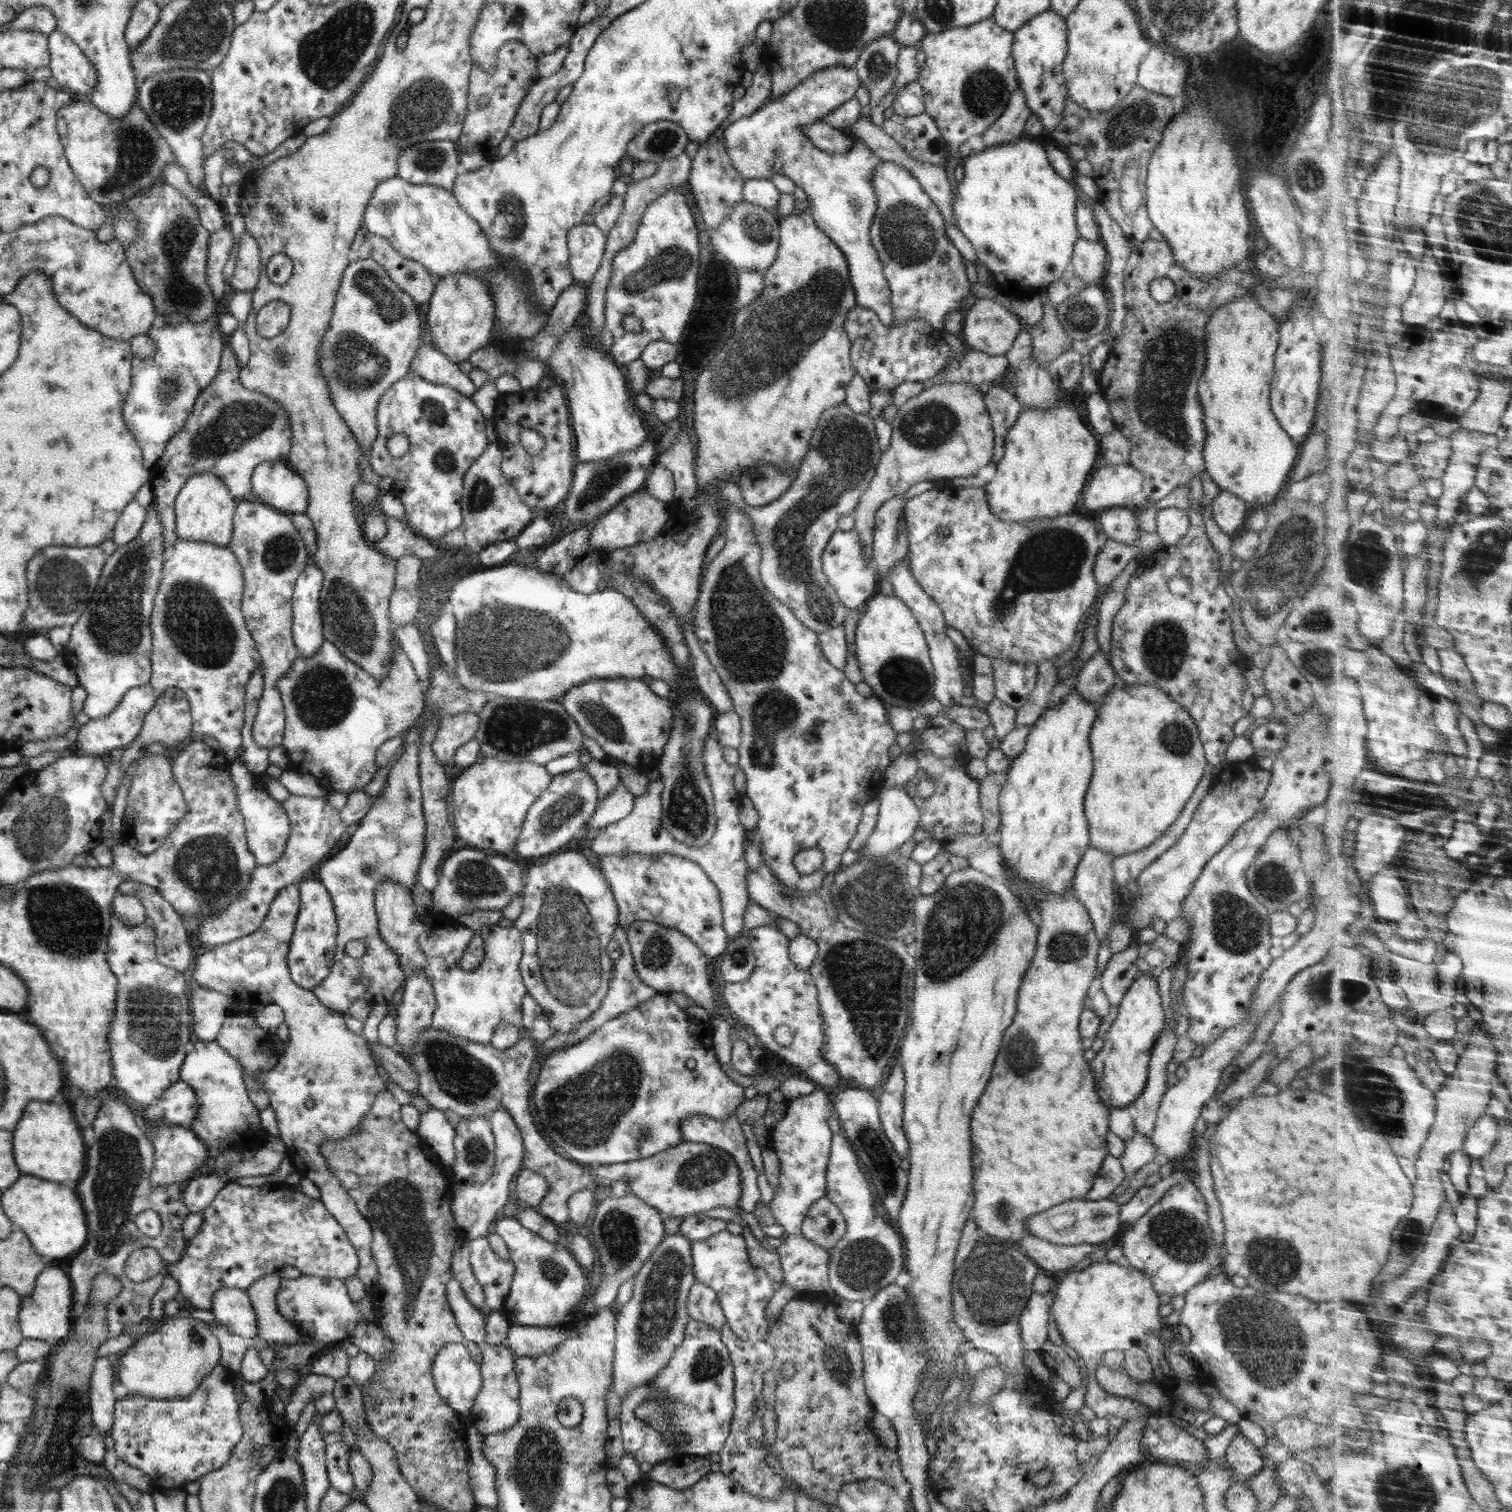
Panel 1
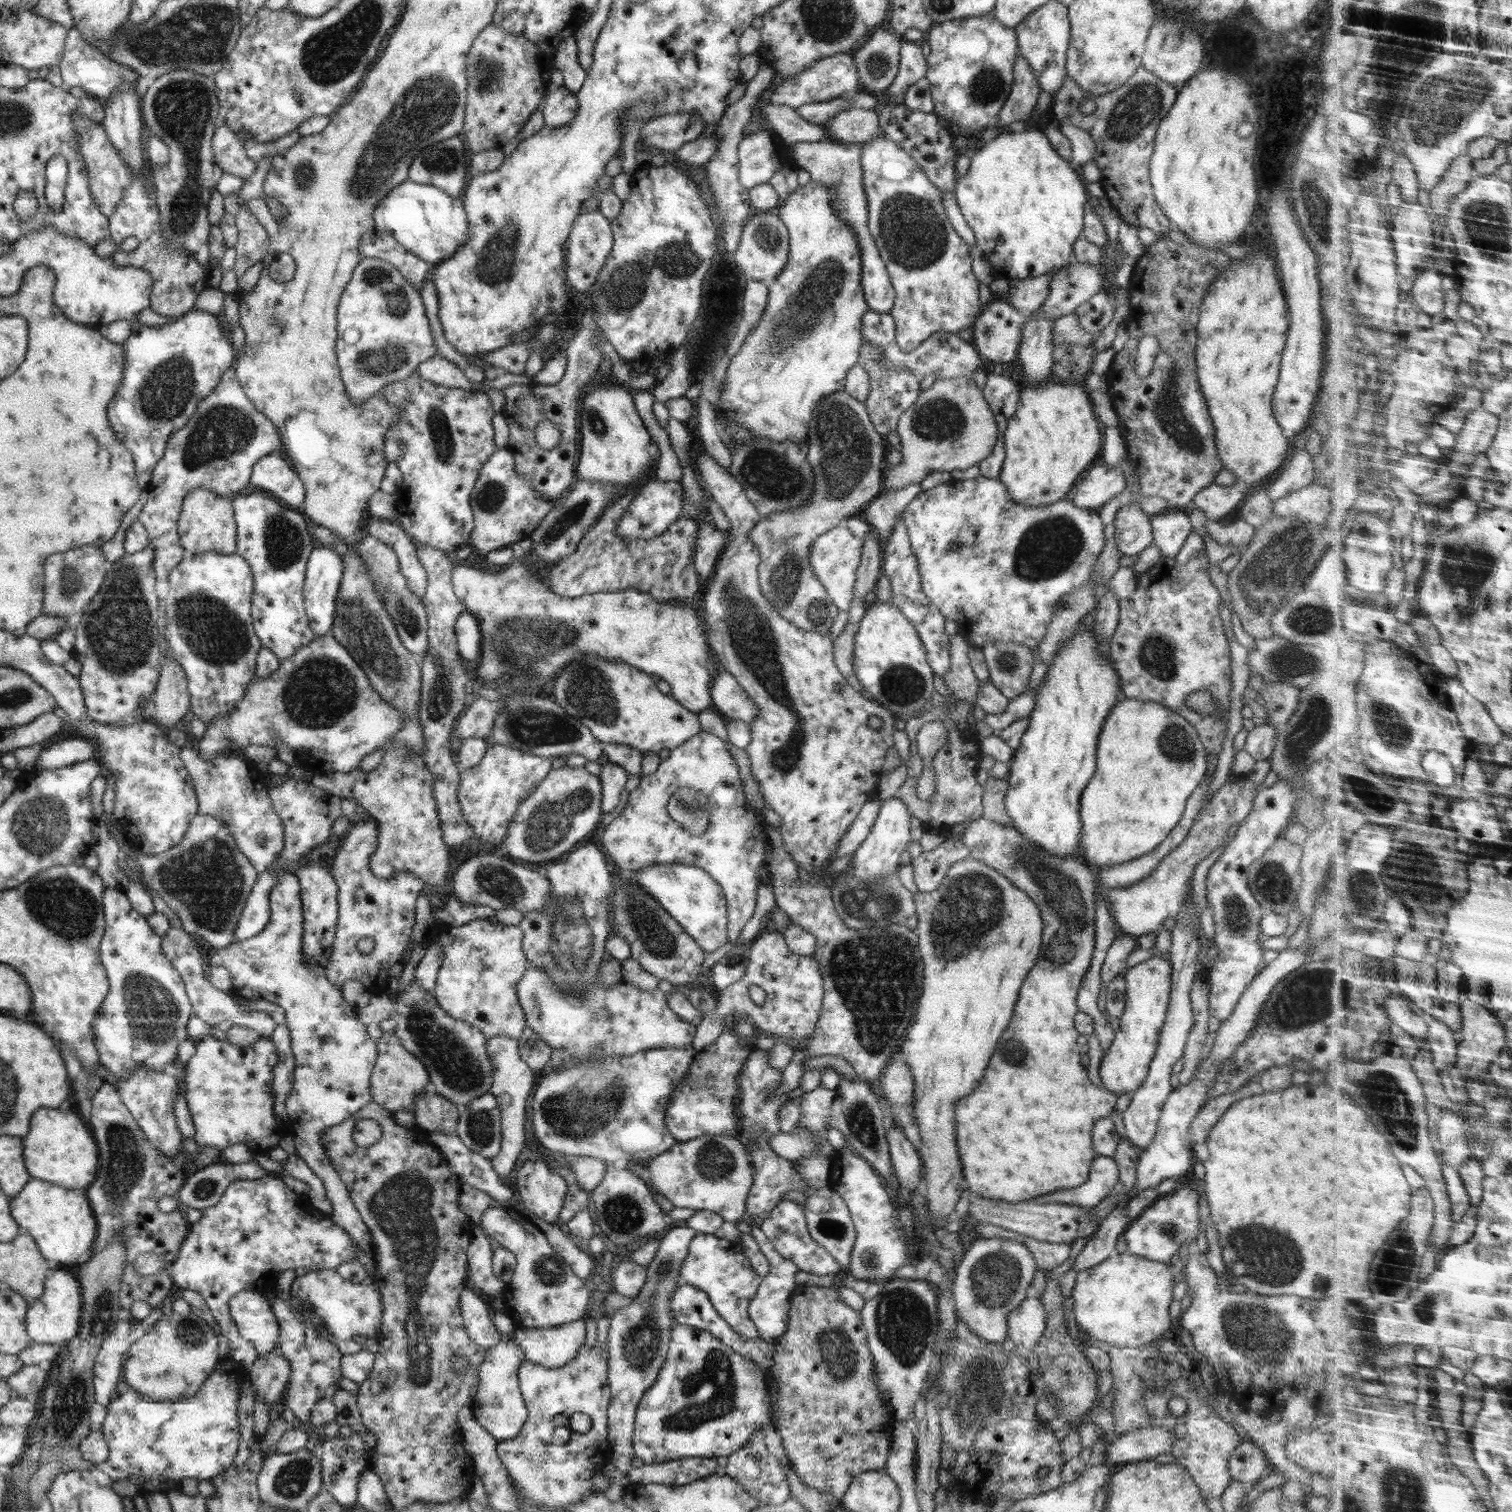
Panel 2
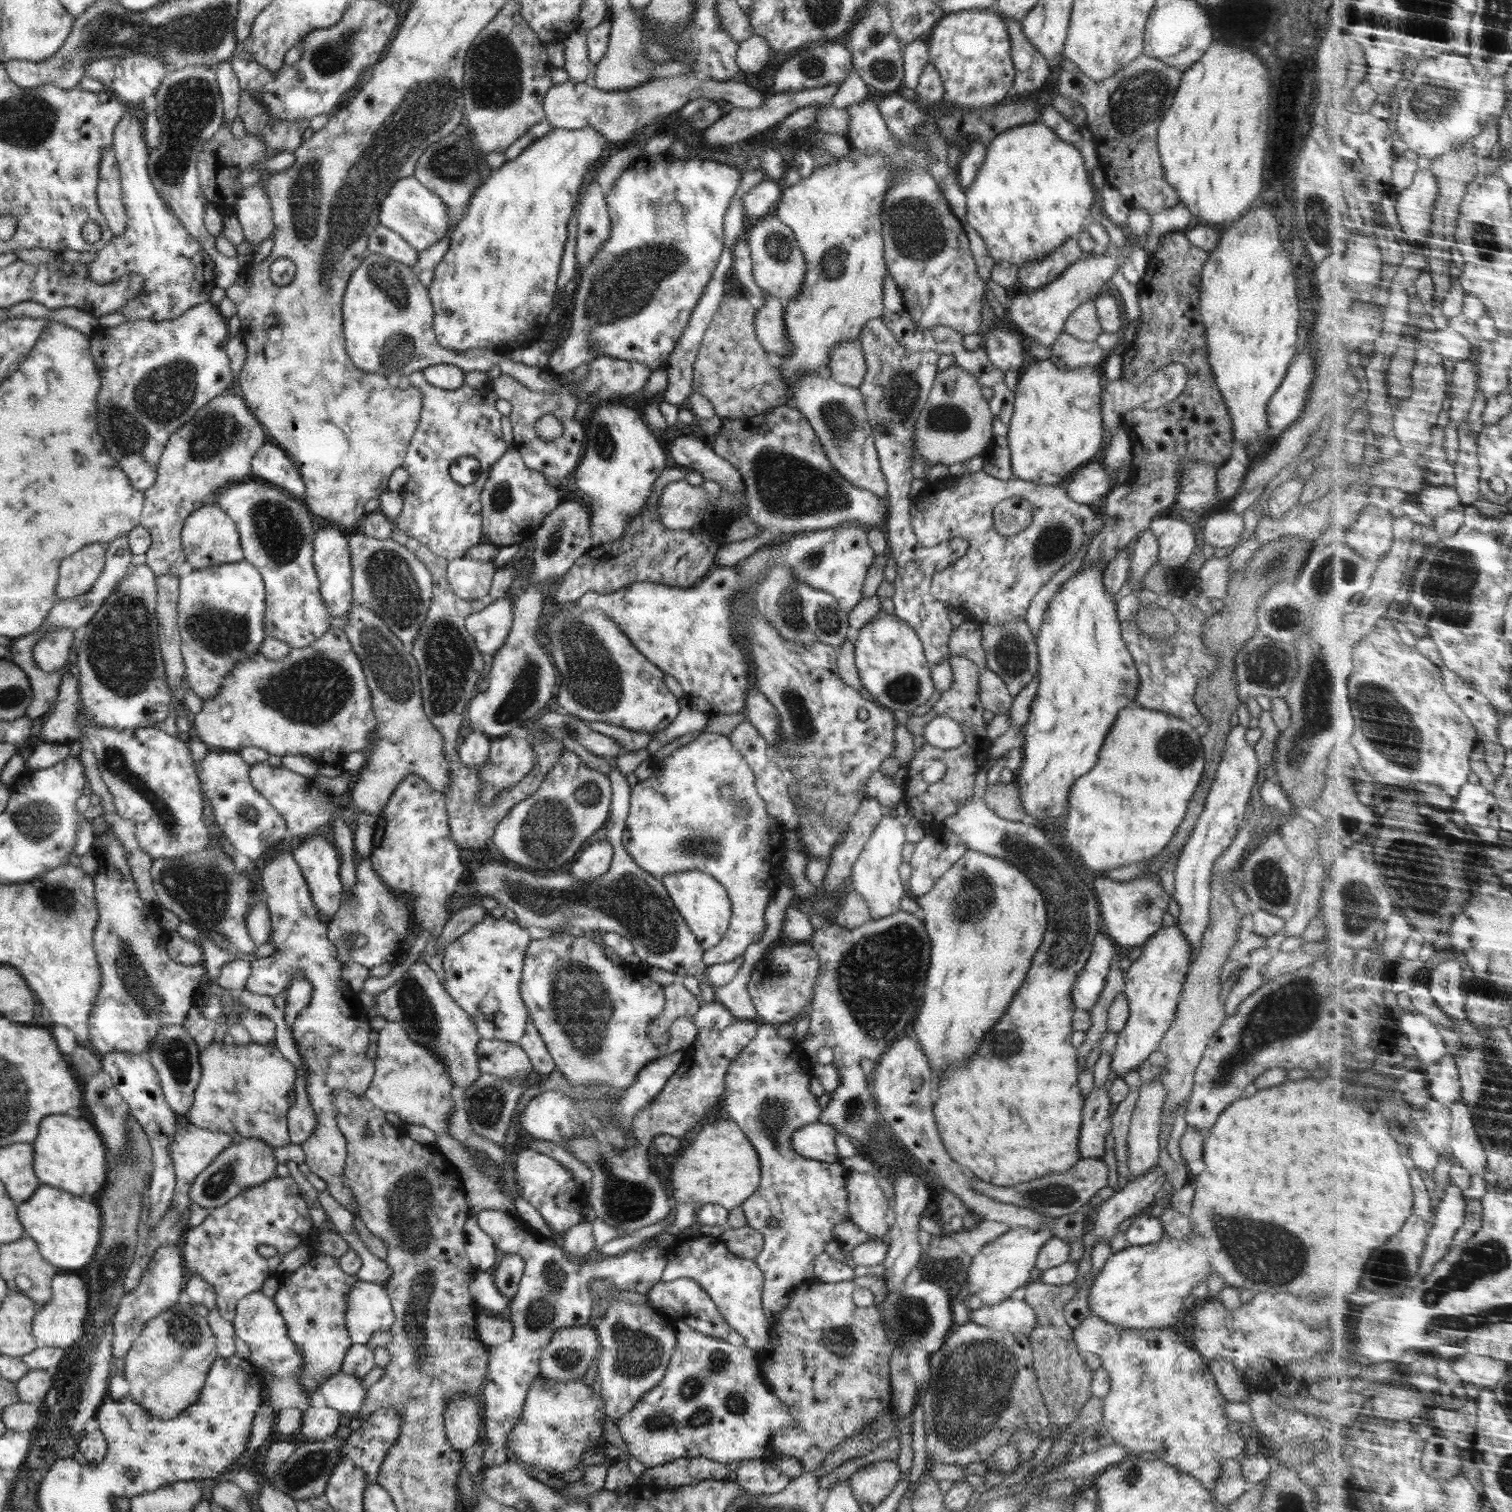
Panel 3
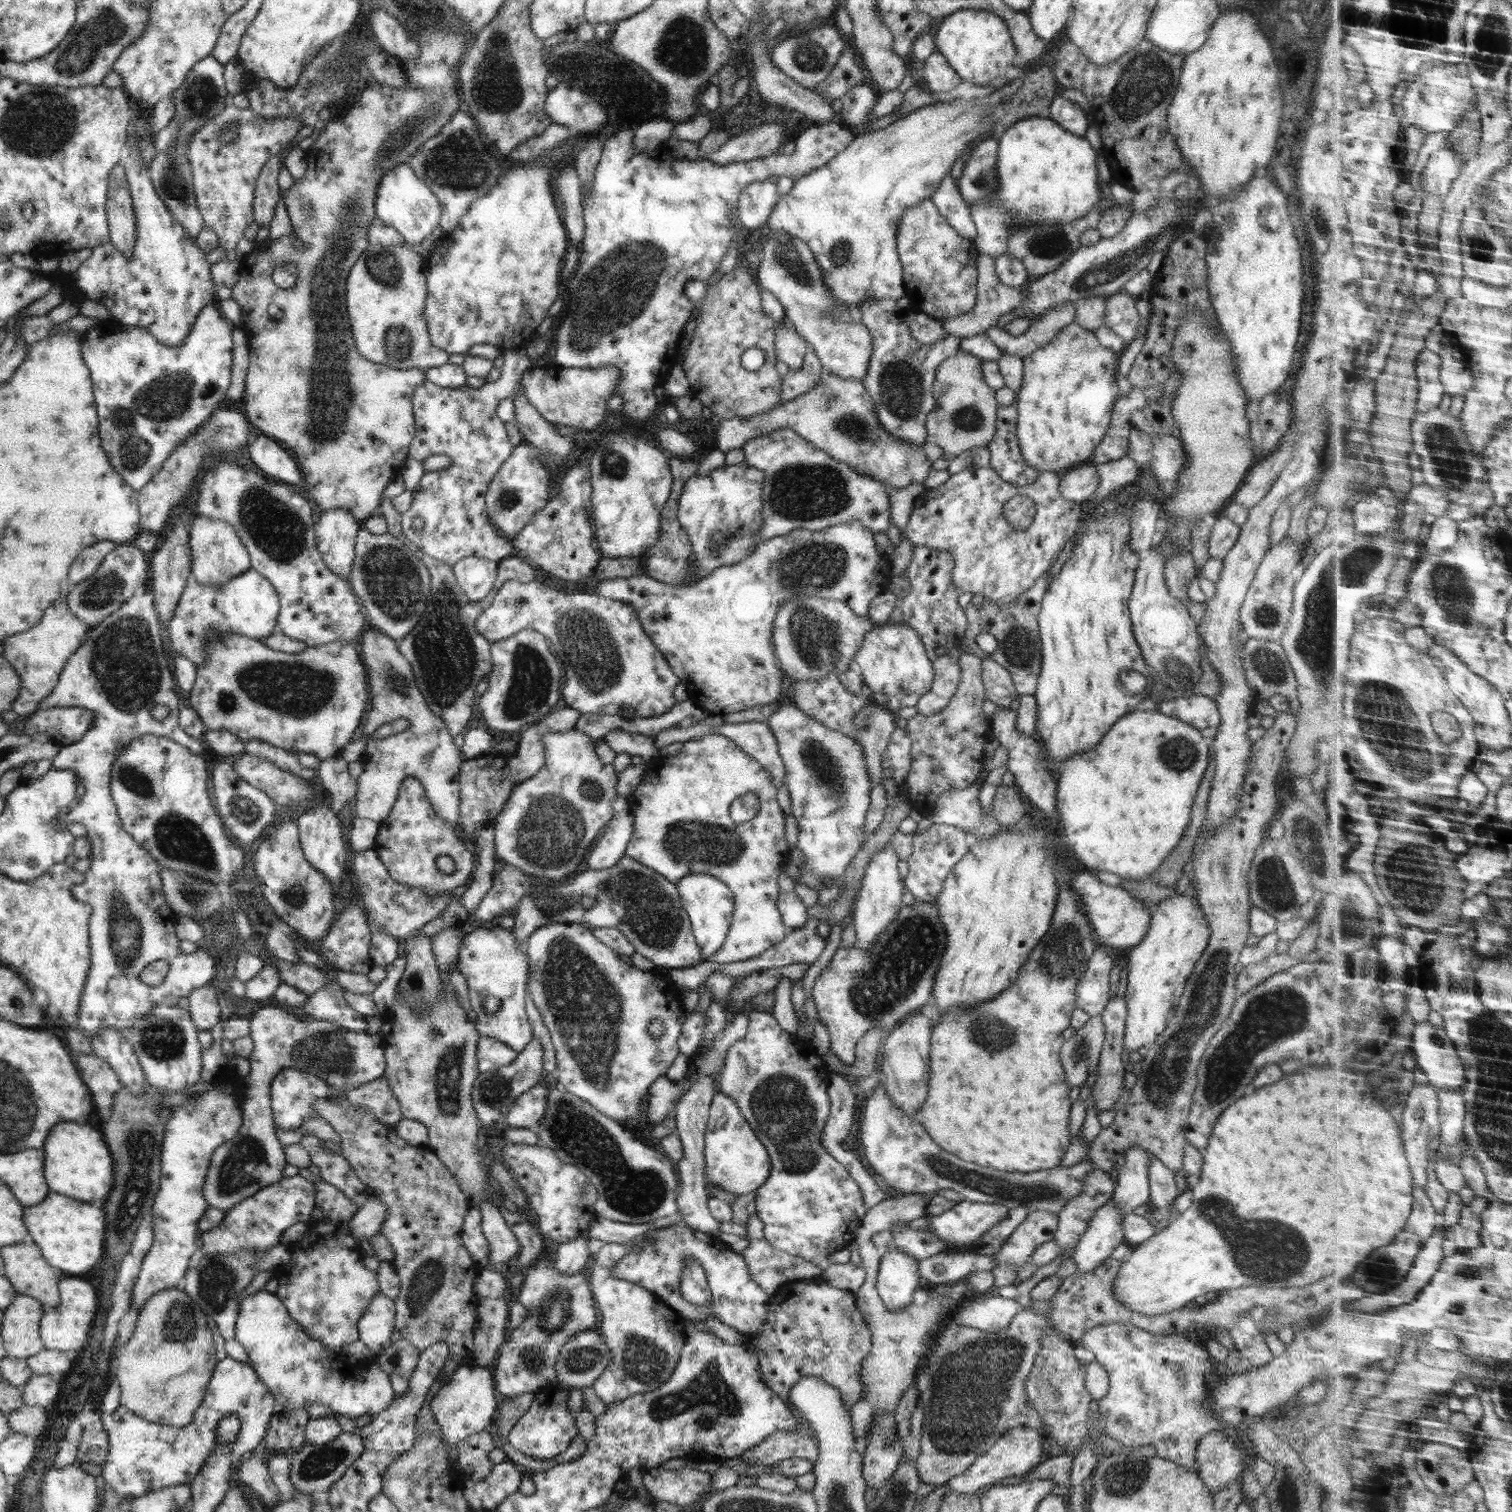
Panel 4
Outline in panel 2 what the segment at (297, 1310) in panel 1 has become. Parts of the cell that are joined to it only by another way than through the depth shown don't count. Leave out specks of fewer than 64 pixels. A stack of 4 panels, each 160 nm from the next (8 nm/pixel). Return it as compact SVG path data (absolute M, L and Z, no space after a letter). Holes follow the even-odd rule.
M336 1269L319 1272L312 1270L294 1278L291 1296L310 1303L325 1328L334 1337L348 1340L358 1335L372 1339L380 1332L383 1317L382 1295L372 1276L366 1277L360 1284L353 1284L352 1281L343 1279Z

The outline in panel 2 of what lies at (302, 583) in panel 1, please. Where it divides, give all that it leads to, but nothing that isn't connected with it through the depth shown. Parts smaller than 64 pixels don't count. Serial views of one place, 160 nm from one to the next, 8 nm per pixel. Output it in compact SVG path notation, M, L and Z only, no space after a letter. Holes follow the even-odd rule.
M320 545L313 547L305 572L303 599L306 616L309 618L309 627L317 636L326 635L332 628L336 612L336 597L340 590L343 570L343 559L337 551Z

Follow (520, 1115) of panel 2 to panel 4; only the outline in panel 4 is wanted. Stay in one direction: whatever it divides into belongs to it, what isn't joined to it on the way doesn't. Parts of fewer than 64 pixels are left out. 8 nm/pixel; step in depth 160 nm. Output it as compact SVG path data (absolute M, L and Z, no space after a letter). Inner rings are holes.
M481 1035L477 1042L477 1067L480 1073L487 1073L501 1066L508 1066L517 1052L497 1038Z

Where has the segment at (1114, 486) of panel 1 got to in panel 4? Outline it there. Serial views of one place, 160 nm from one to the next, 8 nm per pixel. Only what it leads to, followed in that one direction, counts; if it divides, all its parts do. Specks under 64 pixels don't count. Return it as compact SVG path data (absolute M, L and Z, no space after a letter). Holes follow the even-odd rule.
M1085 465L1071 468L1061 474L1059 491L1064 498L1087 506L1096 492L1099 480L1095 467Z

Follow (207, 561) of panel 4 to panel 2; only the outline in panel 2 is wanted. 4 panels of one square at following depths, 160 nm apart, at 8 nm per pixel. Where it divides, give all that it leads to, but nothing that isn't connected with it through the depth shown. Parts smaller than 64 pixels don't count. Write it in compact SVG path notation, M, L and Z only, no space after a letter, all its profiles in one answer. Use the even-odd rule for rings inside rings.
M197 488L186 493L177 522L180 544L188 554L234 554L237 549L237 524L231 499L222 498L211 490Z

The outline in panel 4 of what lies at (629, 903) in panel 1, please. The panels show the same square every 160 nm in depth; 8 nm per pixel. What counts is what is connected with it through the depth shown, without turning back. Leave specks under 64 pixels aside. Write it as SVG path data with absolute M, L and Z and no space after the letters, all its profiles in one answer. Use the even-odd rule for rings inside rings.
M704 873L687 874L675 885L682 899L682 906L688 913L696 945L700 948L703 960L707 960L721 950L731 927L734 908L733 892L718 878Z

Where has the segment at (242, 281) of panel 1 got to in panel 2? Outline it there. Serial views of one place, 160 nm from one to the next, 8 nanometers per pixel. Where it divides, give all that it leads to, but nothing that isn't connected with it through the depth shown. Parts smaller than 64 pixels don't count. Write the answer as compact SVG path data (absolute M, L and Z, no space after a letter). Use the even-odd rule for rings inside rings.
M244 205L242 211L235 216L235 224L239 231L239 237L234 246L236 249L236 264L233 271L239 279L246 271L248 271L248 268L254 267L256 263L262 262L264 257L266 257L266 254L269 252L269 237L268 233L266 233L266 229L258 223L256 214L245 211Z

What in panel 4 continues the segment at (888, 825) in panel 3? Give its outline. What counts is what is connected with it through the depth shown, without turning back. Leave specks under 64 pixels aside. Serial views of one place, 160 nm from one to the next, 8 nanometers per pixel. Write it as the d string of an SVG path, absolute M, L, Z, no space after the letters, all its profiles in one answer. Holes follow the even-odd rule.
M886 843L881 851L878 851L864 869L862 886L857 892L853 912L852 923L855 926L857 936L855 946L862 952L868 952L870 945L878 938L878 935L889 926L896 918L900 907L903 905L902 896L906 892L902 874L900 874L899 858L896 856L890 843Z

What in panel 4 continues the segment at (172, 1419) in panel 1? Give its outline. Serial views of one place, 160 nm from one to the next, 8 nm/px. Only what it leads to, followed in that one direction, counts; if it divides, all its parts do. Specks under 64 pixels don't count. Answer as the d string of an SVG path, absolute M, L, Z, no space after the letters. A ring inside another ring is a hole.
M231 1357L217 1361L206 1394L194 1411L190 1424L185 1427L173 1428L148 1422L122 1405L112 1413L98 1409L109 1439L108 1454L101 1464L105 1482L102 1508L106 1511L118 1510L120 1501L129 1494L139 1497L164 1487L190 1484L216 1448L217 1428L227 1414L237 1414L241 1422L238 1438L230 1447L232 1456L238 1459L244 1452L249 1453L265 1438L269 1420L277 1409L274 1395L258 1373L250 1365Z

